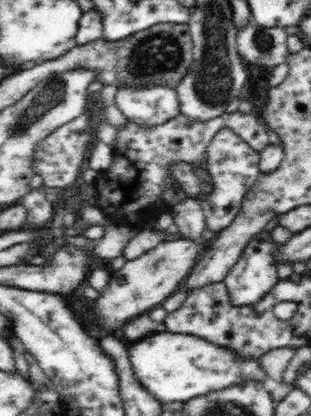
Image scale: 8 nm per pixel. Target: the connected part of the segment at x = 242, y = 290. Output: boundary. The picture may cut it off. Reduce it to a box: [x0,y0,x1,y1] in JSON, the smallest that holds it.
[223,230,278,306]

